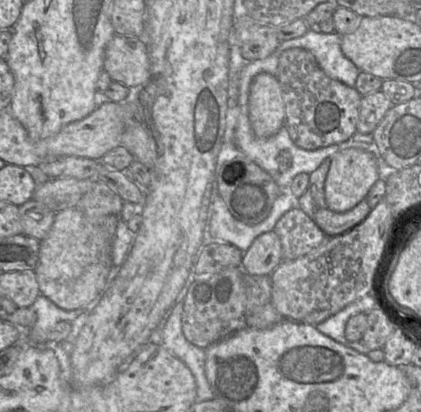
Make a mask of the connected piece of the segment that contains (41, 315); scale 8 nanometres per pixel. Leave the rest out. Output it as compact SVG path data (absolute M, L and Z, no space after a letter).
M39 295L32 305L36 313L36 321L29 329L29 343L33 345L45 344L45 333L61 321L72 321L88 310L85 305L78 309L64 310L55 305L43 295Z

